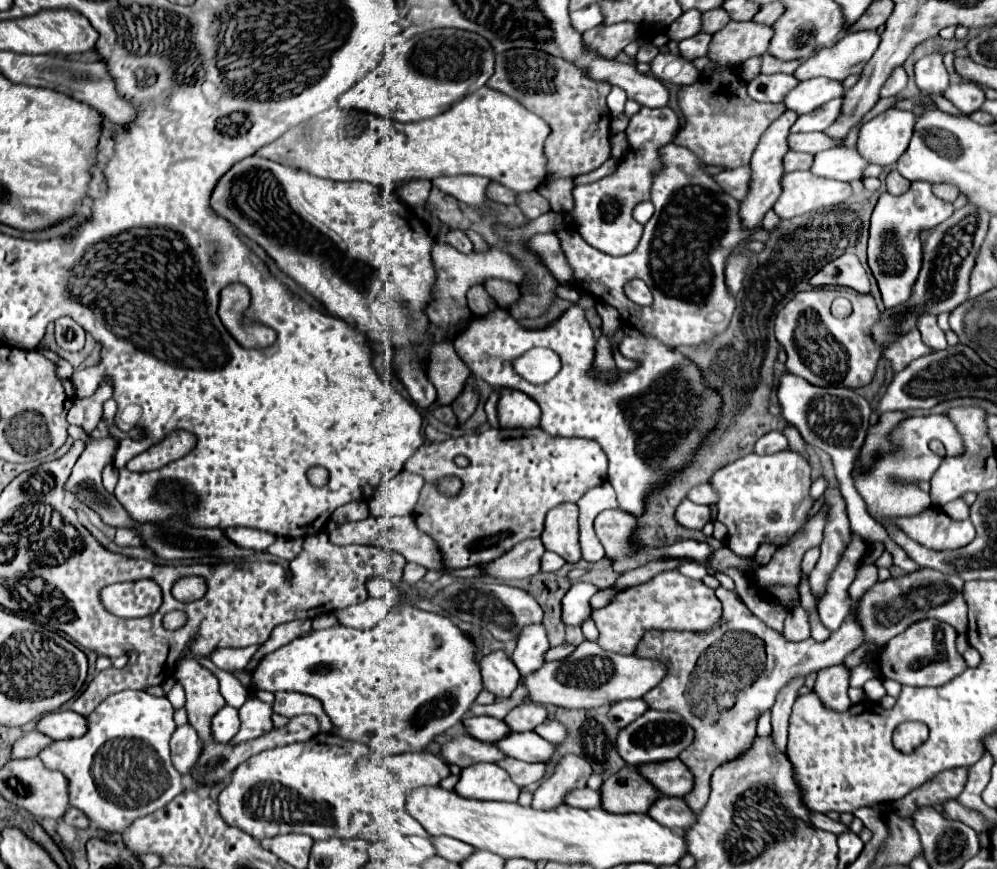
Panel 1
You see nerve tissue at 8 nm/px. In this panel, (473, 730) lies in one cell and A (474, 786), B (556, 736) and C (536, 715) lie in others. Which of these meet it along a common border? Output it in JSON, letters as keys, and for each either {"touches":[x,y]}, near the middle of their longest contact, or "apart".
{"A":"apart","B":"apart","C":{"touches":[506,725]}}

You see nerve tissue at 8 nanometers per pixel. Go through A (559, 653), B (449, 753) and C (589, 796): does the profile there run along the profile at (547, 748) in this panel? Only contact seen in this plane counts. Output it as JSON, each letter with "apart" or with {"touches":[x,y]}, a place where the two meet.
{"A":"apart","B":{"touches":[499,750]},"C":"apart"}

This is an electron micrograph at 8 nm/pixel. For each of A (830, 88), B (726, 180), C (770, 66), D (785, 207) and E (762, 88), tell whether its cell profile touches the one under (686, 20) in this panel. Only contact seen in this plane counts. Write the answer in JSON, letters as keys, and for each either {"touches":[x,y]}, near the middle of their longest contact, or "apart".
{"A":"apart","B":"apart","C":"apart","D":"apart","E":"apart"}

